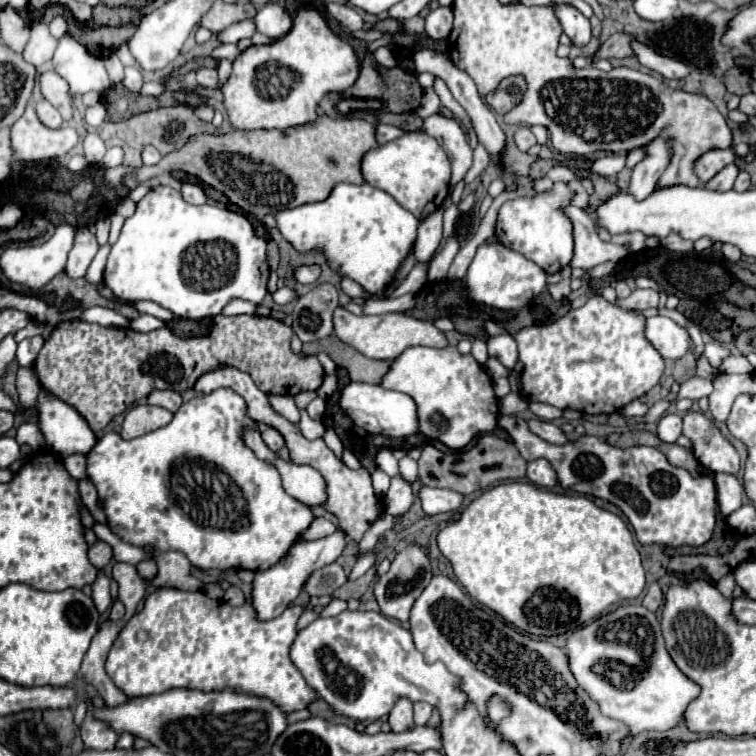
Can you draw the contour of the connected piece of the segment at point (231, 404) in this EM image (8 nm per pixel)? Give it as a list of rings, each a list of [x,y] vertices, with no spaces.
[[[215,389],[213,393],[207,395],[197,395],[191,401],[183,403],[181,409],[175,413],[173,421],[165,427],[159,427],[143,437],[137,439],[123,439],[119,433],[105,433],[95,447],[87,453],[87,477],[91,479],[91,483],[97,489],[97,503],[101,505],[103,513],[107,515],[107,525],[109,529],[121,537],[121,541],[135,545],[135,547],[153,547],[157,551],[179,551],[183,553],[195,567],[201,569],[229,569],[229,567],[237,567],[237,569],[251,569],[251,571],[265,571],[269,567],[273,567],[287,551],[289,547],[299,539],[299,535],[309,527],[309,523],[313,521],[313,511],[305,509],[305,505],[301,505],[299,501],[293,501],[293,497],[289,497],[285,493],[285,489],[281,487],[281,477],[277,473],[277,469],[273,469],[273,465],[265,465],[265,461],[257,459],[255,453],[243,443],[243,431],[245,429],[259,429],[259,425],[247,415],[247,403],[241,395],[237,395],[233,389]]]

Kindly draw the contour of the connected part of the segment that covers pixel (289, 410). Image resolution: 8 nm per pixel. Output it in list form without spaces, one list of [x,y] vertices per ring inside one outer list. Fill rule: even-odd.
[[[271,395],[269,401],[271,401],[273,409],[279,415],[283,415],[287,421],[291,421],[295,425],[299,423],[299,409],[297,409],[297,405],[293,401],[293,395]]]

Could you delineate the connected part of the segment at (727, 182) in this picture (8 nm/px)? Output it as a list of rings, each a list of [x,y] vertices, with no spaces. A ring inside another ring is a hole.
[[[731,163],[731,165],[723,167],[713,179],[709,179],[709,181],[705,183],[705,189],[713,189],[713,191],[729,191],[729,189],[733,187],[733,183],[735,183],[737,173],[739,173],[739,167],[737,167],[735,163]]]

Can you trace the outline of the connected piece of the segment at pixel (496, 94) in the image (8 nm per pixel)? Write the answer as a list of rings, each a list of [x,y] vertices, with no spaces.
[[[521,75],[507,77],[507,79],[503,79],[503,81],[499,83],[499,87],[497,87],[493,93],[489,93],[489,95],[485,97],[485,101],[487,101],[487,105],[489,105],[493,111],[497,111],[499,115],[505,115],[505,113],[511,111],[515,105],[521,103],[525,91],[527,91],[527,81],[525,81],[525,77],[521,77]]]

